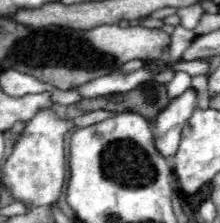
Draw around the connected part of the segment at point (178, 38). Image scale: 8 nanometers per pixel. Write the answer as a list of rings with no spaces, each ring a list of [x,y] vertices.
[[[176,26],[174,34],[172,34],[172,44],[170,44],[170,60],[166,64],[166,70],[170,70],[178,60],[180,60],[180,54],[188,48],[188,44],[192,42],[196,34],[192,30],[186,30],[182,26]]]

